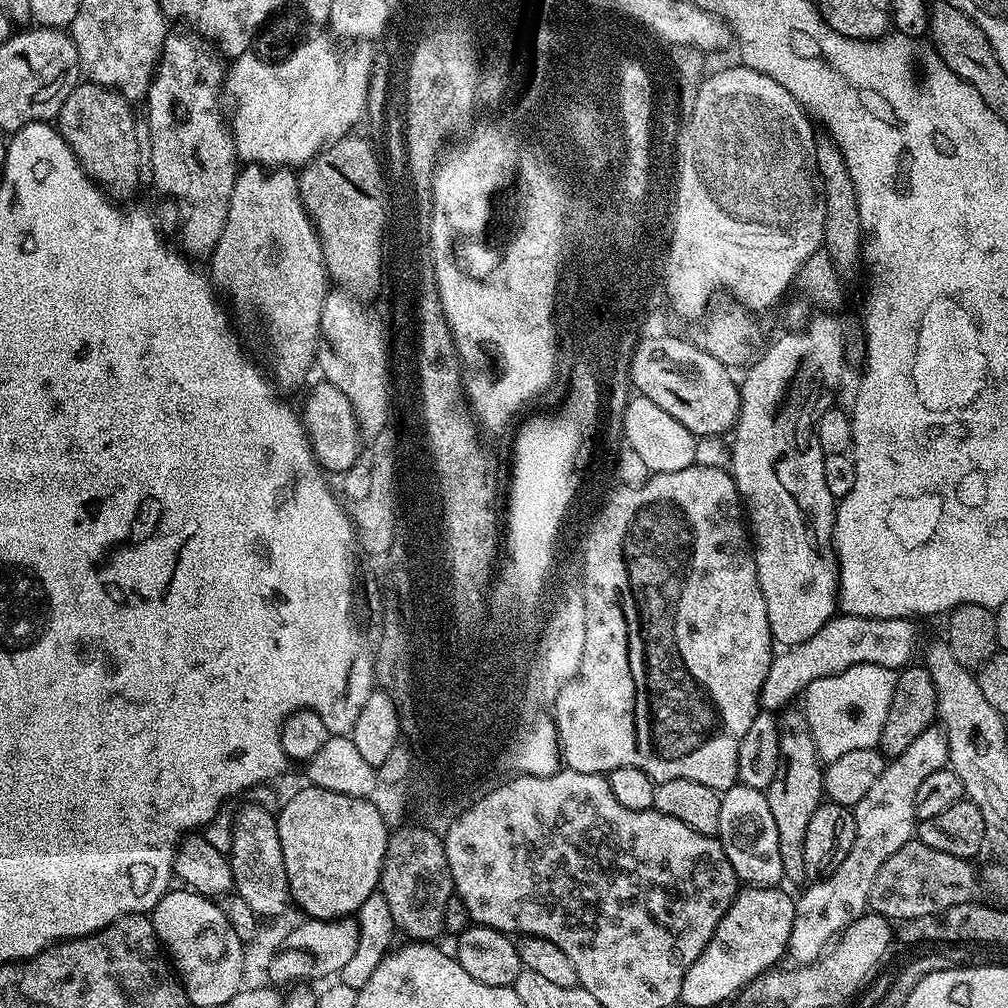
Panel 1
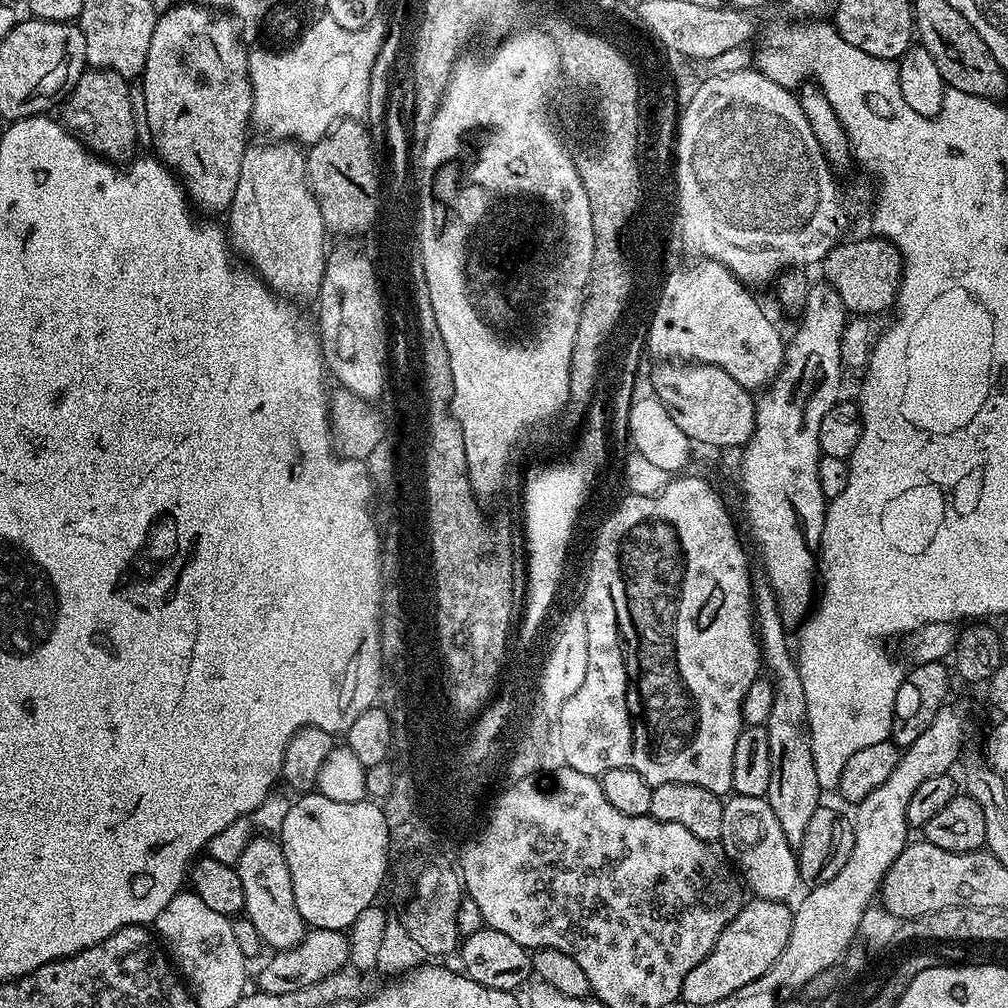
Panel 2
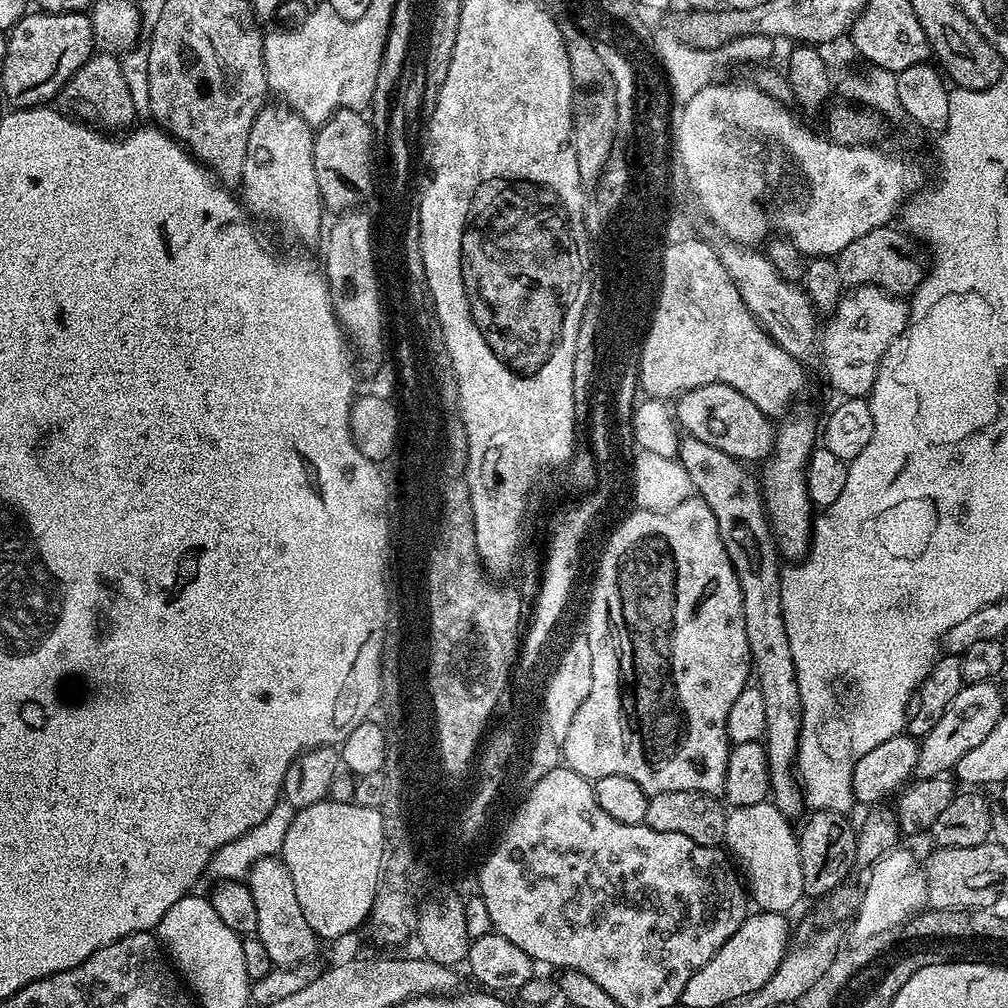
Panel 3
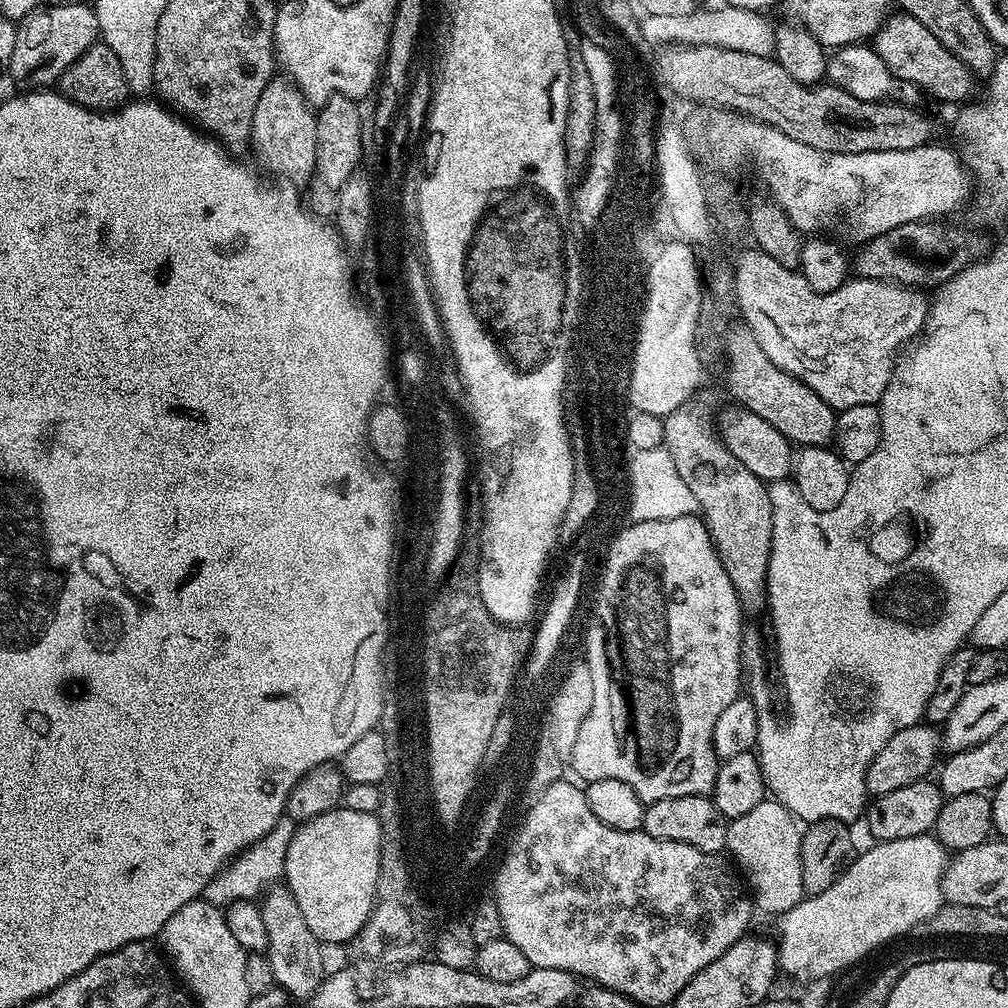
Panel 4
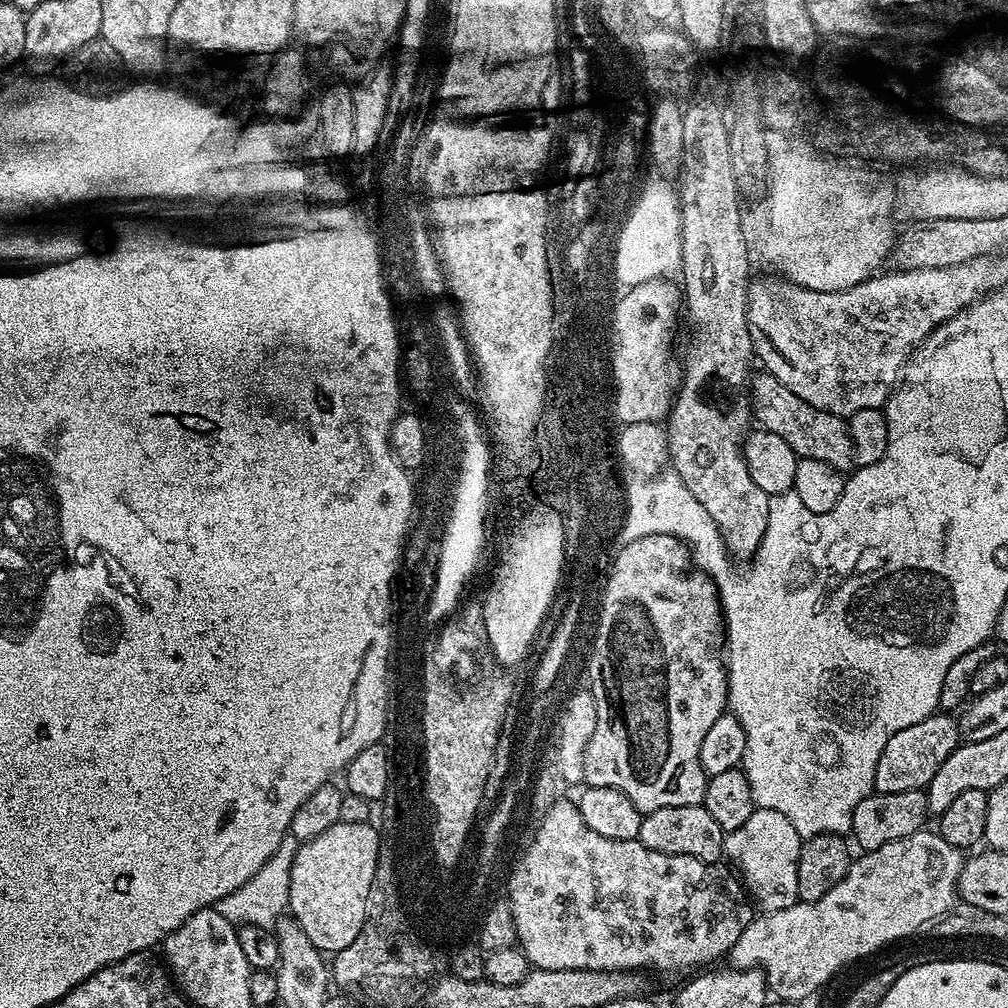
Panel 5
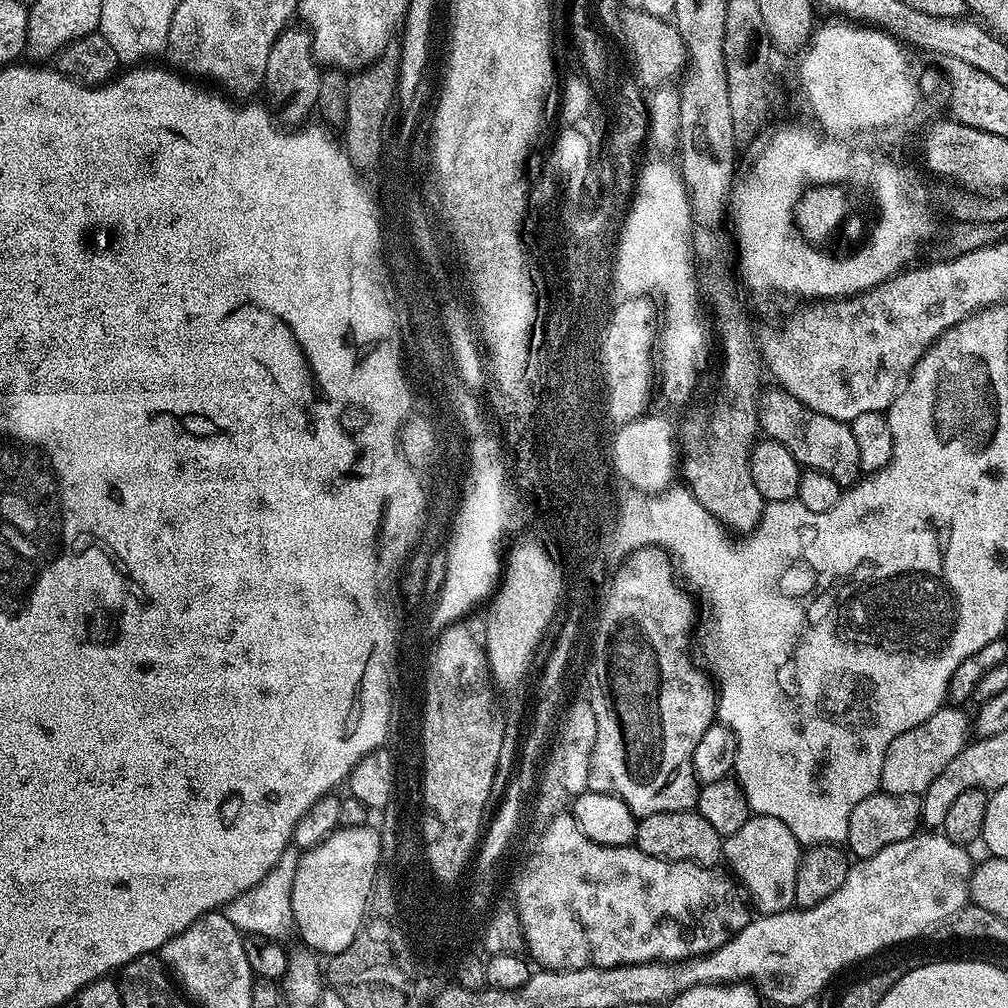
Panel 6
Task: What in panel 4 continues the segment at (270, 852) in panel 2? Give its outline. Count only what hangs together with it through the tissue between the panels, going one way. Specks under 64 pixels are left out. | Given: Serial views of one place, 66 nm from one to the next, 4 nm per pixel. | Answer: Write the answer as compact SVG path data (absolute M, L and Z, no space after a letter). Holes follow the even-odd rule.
M272 886L264 892L258 907L262 914L262 922L266 922L266 955L277 985L283 988L293 1001L311 1001L312 995L320 989L326 975L324 956L320 953L320 941L314 934L310 934L310 926L306 926L305 920L302 919L302 910L298 910L294 894L286 886Z

